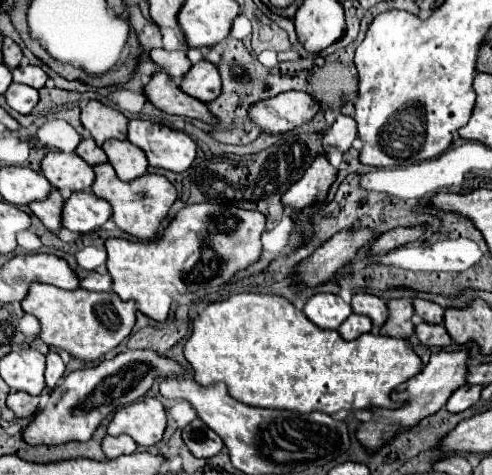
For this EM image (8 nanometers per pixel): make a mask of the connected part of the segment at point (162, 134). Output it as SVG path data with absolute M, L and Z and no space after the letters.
M130 120L128 140L144 150L148 164L154 168L184 172L196 158L196 142L188 134L164 124Z

